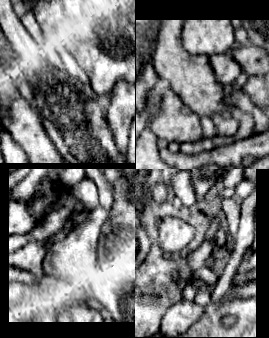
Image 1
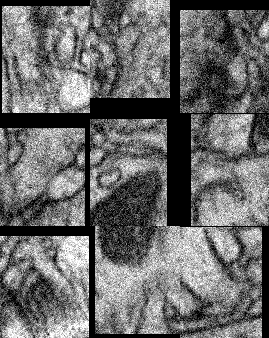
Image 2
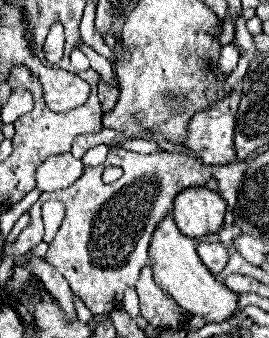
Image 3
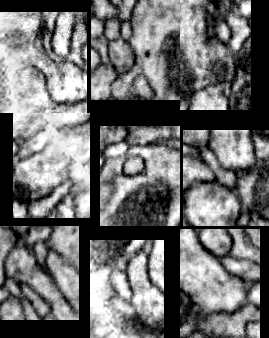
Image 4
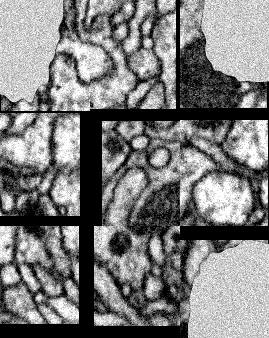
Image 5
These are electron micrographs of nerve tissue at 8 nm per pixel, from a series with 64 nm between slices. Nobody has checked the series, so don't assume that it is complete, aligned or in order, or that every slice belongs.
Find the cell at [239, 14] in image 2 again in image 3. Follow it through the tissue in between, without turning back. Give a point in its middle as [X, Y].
[218, 1]

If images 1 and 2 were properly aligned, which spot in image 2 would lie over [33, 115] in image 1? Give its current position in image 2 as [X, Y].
[26, 324]

